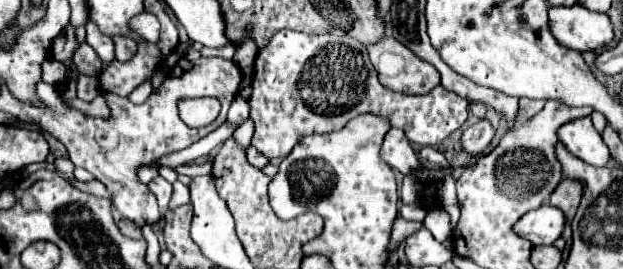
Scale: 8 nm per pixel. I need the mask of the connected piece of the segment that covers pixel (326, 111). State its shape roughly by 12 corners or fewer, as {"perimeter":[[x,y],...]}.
{"perimeter":[[283,29],[253,71],[251,145],[299,137],[371,113],[437,145],[469,101],[377,81],[361,41]]}

